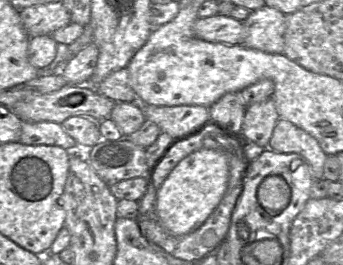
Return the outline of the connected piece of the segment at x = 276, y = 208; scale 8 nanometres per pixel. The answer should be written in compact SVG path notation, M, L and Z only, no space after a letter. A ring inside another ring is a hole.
M269 175L259 185L257 198L269 213L279 215L290 203L291 189L282 176Z

